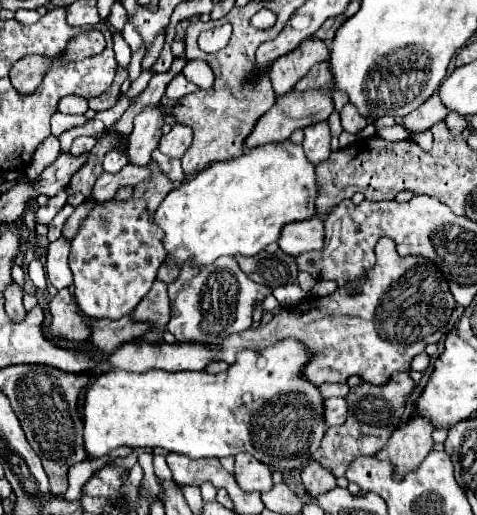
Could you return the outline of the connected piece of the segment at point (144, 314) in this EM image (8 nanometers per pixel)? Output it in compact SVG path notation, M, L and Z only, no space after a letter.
M156 279L154 287L148 291L148 295L142 299L142 303L138 303L138 307L130 313L130 317L134 321L146 321L146 323L156 325L156 329L146 333L144 337L148 341L160 341L162 333L166 329L166 323L170 319L170 299L166 293L166 283Z

